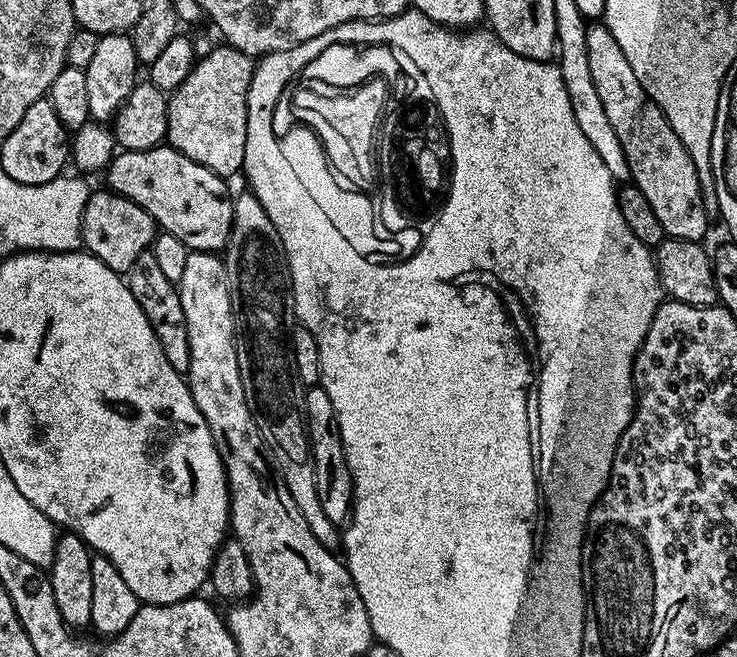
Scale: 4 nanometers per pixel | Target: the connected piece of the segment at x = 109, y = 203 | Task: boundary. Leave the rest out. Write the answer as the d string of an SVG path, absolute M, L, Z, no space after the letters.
M93 191L86 202L86 210L82 218L83 247L103 264L110 266L110 270L127 274L130 266L134 266L134 261L138 259L138 254L151 249L158 235L158 229L154 218L150 218L150 214L142 210L142 206L130 202L117 192L103 191Z

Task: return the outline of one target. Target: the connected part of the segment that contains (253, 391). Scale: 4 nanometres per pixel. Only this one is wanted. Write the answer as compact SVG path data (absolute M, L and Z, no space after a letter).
M244 190L241 196L233 199L234 218L232 232L222 252L224 269L228 275L228 289L232 303L232 317L236 323L236 349L238 350L238 374L242 378L242 390L246 394L246 406L250 406L250 414L258 426L268 448L269 457L280 473L282 482L286 482L286 490L290 490L290 498L294 498L294 506L298 506L302 518L306 518L306 526L310 526L310 534L322 542L329 550L336 550L342 544L341 529L322 510L322 501L318 499L318 478L314 478L314 458L308 439L308 425L304 419L304 394L306 385L300 381L298 366L294 362L292 349L292 329L296 307L292 297L292 275L288 269L288 259L282 246L282 238L270 222L270 214L262 210L262 202L253 196L251 191Z

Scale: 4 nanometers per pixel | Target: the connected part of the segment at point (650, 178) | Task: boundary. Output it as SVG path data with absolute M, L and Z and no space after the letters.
M592 22L586 30L586 58L590 61L590 75L594 77L594 86L598 89L598 98L606 110L606 118L618 134L618 142L622 142L622 150L626 150L626 162L630 162L631 183L636 185L642 194L646 194L650 206L654 206L654 214L658 214L658 222L662 222L665 233L677 240L703 241L708 232L708 208L704 205L706 193L700 189L700 175L694 170L692 153L682 146L676 128L670 126L666 114L656 105L651 96L646 94L642 82L630 66L626 54L622 54L620 40L610 34L608 24Z

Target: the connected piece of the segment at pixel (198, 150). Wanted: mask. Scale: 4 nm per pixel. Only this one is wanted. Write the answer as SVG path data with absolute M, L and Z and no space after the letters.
M231 46L216 48L199 57L192 65L186 82L178 86L168 96L168 138L167 143L174 150L186 154L198 166L206 166L214 174L231 178L244 167L246 154L246 126L248 125L248 91L252 76L256 73L253 57L247 56L242 50Z

